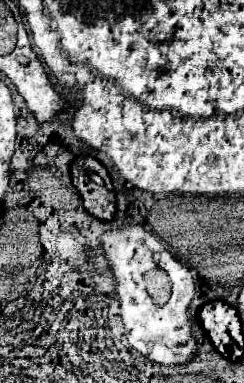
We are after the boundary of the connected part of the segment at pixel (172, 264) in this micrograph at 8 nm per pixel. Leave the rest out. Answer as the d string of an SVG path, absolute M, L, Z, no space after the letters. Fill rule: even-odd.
M121 226L117 230L103 234L103 250L109 260L115 280L117 294L121 300L121 318L125 324L125 334L129 344L139 350L147 360L161 366L187 366L197 354L197 338L193 336L193 324L187 314L189 304L195 296L195 282L187 266L177 262L165 246L145 230L145 226ZM151 268L161 268L169 274L173 292L165 306L157 306L145 290L143 274Z

